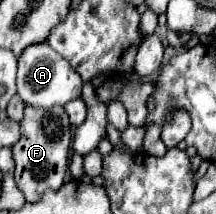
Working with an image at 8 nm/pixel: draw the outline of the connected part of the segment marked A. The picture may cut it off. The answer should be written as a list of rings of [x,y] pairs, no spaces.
[[[48,42],[28,46],[22,52],[22,56],[18,58],[16,86],[18,86],[20,98],[28,106],[36,106],[36,108],[52,108],[54,104],[64,106],[66,102],[82,96],[82,78],[80,78],[80,74],[76,74],[76,70],[72,70],[72,66],[68,66],[68,60],[64,56],[56,54],[56,50],[52,50],[48,46]]]

